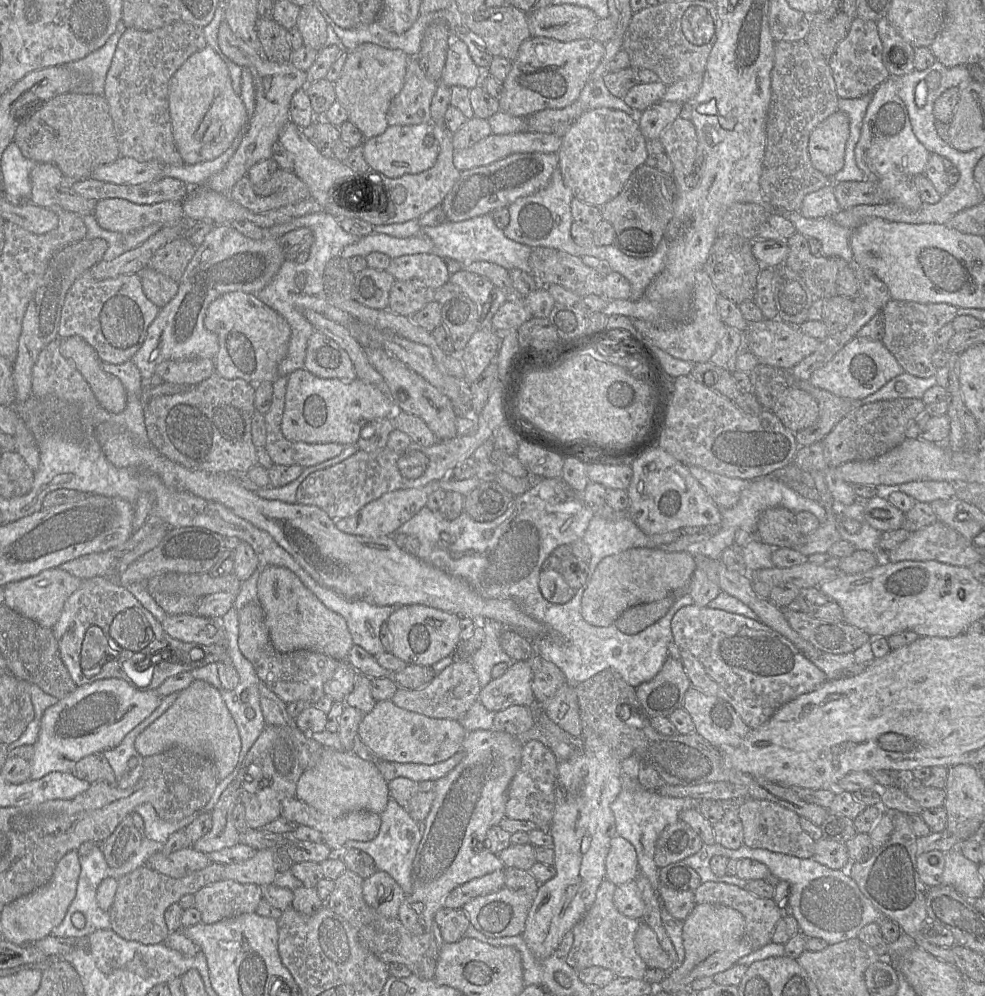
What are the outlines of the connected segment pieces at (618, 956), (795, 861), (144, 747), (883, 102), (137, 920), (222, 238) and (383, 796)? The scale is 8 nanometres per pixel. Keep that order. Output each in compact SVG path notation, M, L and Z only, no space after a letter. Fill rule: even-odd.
M607 879L599 885L594 903L572 929L573 945L566 962L578 971L598 966L611 970L616 978L644 980L648 967L638 954L634 941L641 920L626 917L617 910L613 901L616 887Z
M703 844L702 848L695 854L684 859L686 865L693 868L700 876L701 882L723 882L736 885L742 889L748 884L747 880L741 879L736 875L717 876L710 869L710 860L713 856L725 856L728 859L740 860L748 858L765 864L771 874L777 880L787 881L790 885L789 904L792 910L792 916L797 920L800 932L808 938L823 939L828 945L834 945L849 939L857 938L859 931L867 924L872 922L880 922L886 919L883 914L872 904L872 902L861 892L856 882L848 875L846 870L830 869L812 858L798 858L788 854L772 852L765 849L754 849L746 845L740 848L728 849L720 844L707 845Z
M194 679L186 689L178 693L178 698L168 710L136 737L135 749L143 758L162 753L172 747L180 747L194 754L206 756L213 762L218 779L223 780L234 770L239 760L241 741L235 721L219 691L203 680Z
M889 76L873 94L861 125L859 141L854 155L865 181L876 182L883 190L883 199L910 211L923 204L913 178L924 174L930 152L919 142L912 131L905 104L897 92L896 78Z
M211 863L209 866L192 872L182 878L171 878L146 866L141 866L134 871L122 876L117 880L117 889L114 900L109 908L110 928L125 940L137 941L142 944L160 944L167 938L170 931L168 930L164 913L166 909L187 894L195 894L202 887L222 880L225 866L229 864Z
M230 224L214 226L197 246L181 277L177 294L160 309L148 327L142 346L131 359L142 378L150 378L156 366L165 360L214 359L219 351L219 340L204 325L210 303L228 292L258 293L272 281L284 261L278 238L254 240L244 236Z
M324 747L316 766L305 769L297 783L296 798L319 812L331 817L340 817L354 811L382 814L387 807L390 793L388 781L377 765L357 754Z

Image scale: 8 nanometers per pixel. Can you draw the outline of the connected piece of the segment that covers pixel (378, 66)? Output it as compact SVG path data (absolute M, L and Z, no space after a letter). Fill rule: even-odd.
M370 42L348 51L340 76L334 83L336 100L347 111L348 121L361 131L365 139L384 133L389 127L387 112L391 101L403 87L409 57L401 50Z

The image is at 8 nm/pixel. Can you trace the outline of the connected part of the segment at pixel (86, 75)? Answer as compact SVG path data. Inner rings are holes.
M124 24L119 25L116 32L102 47L80 60L62 65L80 76L80 86L76 89L76 92L71 93L103 95L107 73L118 42L127 29L129 28L125 27Z

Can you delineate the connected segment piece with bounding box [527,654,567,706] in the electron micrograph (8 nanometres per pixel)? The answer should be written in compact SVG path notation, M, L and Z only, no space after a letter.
M539 654L529 658L527 662L533 672L531 687L538 706L537 703L543 703L552 698L567 681L563 672L554 663Z

